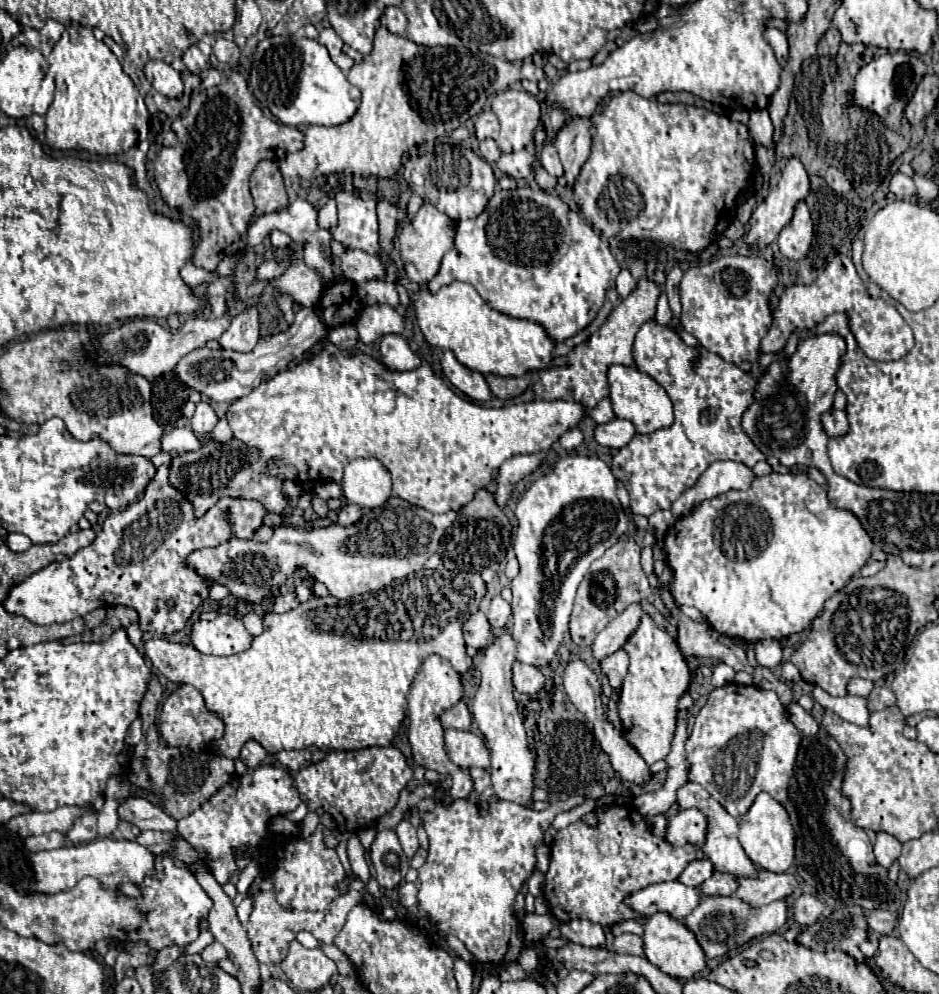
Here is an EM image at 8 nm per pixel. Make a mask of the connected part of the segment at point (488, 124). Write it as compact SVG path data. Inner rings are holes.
M482 111L476 119L476 137L478 137L478 141L482 141L486 137L496 139L498 131L500 131L498 117L492 111Z

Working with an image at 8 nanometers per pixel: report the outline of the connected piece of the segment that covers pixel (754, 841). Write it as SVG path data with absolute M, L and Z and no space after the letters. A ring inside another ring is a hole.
M760 793L748 813L740 817L740 833L738 841L744 847L746 855L752 859L754 865L774 871L774 873L784 873L790 869L794 861L794 829L788 819L786 809L772 799L768 793Z

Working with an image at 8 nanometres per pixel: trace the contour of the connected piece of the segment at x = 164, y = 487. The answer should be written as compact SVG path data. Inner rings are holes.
M168 465L158 467L158 473L148 483L144 497L128 505L124 511L110 513L92 545L80 549L74 557L68 557L60 563L52 563L40 569L38 573L34 573L32 577L28 577L26 581L18 583L10 591L8 599L4 601L6 611L24 615L26 619L38 625L50 625L50 623L66 623L76 617L84 617L86 613L98 609L100 605L102 607L134 605L134 609L140 615L142 631L172 635L184 629L190 615L196 611L196 607L200 607L208 599L208 591L210 591L210 583L204 581L204 577L200 577L196 569L188 567L186 563L188 553L204 547L216 547L228 541L230 537L242 537L242 539L254 537L254 531L262 525L266 509L264 505L260 505L260 501L222 497L212 509L208 509L208 513L204 513L204 517L196 517L192 503L178 489L172 489L172 485L168 485L168 473L170 473ZM224 509L230 509L228 517L224 517ZM170 597L176 601L176 607L172 611L166 611L166 599Z

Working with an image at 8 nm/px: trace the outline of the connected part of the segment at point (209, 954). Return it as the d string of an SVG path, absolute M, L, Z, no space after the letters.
M214 941L212 945L208 945L208 947L202 951L202 959L208 961L208 963L218 963L218 961L224 959L226 955L228 955L226 949L224 949L218 941Z

